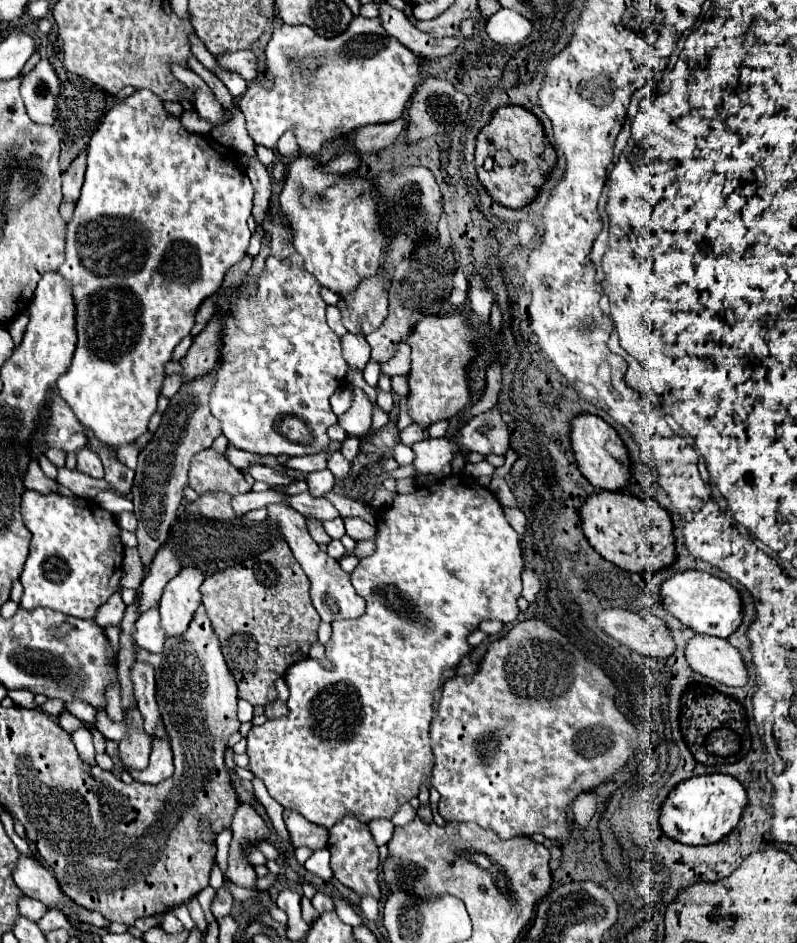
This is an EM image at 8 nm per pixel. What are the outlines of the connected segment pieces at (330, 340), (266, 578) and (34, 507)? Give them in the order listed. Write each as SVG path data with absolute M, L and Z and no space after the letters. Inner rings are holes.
M270 214L266 216L264 220L264 226L262 228L270 228L270 232L274 232L274 240L270 240L270 246L272 246L272 252L270 256L266 258L266 268L260 276L260 284L258 284L258 290L254 296L238 296L238 288L230 290L230 292L222 292L220 298L218 298L218 312L220 314L230 314L224 318L224 348L222 348L222 356L220 356L220 370L216 372L214 376L214 392L210 394L210 410L212 414L222 422L222 432L224 436L228 438L230 444L234 444L236 448L242 448L242 450L248 450L248 452L254 452L254 454L272 454L272 456L280 456L280 454L286 454L286 456L306 456L306 454L320 454L320 452L328 452L328 446L330 446L330 438L326 434L326 430L336 424L336 414L332 412L330 408L330 402L328 398L334 394L334 390L344 382L346 378L346 372L348 372L348 364L346 360L342 358L342 346L340 346L340 338L334 334L334 330L326 324L326 304L324 300L320 298L320 284L318 280L314 280L314 276L310 276L310 272L306 272L304 264L302 264L302 256L294 250L292 246L292 230L290 228L284 228L282 224L278 224ZM284 416L296 416L300 420L306 422L306 426L310 428L312 432L312 442L310 444L298 444L298 442L290 442L286 436L282 436L278 432L278 424L282 422Z
M282 540L276 542L270 550L262 552L258 558L252 558L238 568L226 568L218 574L212 574L202 584L202 604L220 640L228 670L236 680L238 696L248 700L252 706L266 706L268 702L274 702L278 698L274 680L284 676L292 664L304 660L310 652L310 646L318 640L316 630L320 624L320 616L318 612L314 612L308 590L308 576L294 560L290 546Z
M24 490L20 514L24 526L32 532L30 542L30 556L26 560L24 572L20 582L24 586L24 596L20 606L22 608L52 608L66 616L74 618L94 618L96 610L118 590L120 570L118 564L122 562L120 546L120 528L114 524L114 514L100 508L94 500L84 500L76 496L62 496L62 494L40 494L34 490Z

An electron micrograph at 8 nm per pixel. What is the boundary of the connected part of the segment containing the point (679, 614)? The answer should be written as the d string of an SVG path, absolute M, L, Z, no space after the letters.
M688 570L666 580L662 584L662 600L664 600L664 608L670 614L674 614L684 626L696 630L698 634L728 638L742 624L740 592L726 580L710 576L706 572Z

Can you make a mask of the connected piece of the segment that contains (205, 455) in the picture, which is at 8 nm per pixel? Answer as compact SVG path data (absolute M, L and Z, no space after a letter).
M212 448L194 456L190 466L190 486L198 494L228 492L234 496L252 490L252 486L244 480L244 474L234 468L224 454L218 454Z

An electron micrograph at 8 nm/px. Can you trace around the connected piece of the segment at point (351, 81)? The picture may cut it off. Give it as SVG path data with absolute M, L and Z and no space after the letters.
M356 16L346 32L334 38L320 38L306 26L286 26L282 20L274 20L274 34L266 48L266 64L266 70L274 74L272 90L266 90L262 82L252 82L246 94L238 100L238 108L246 116L246 130L250 138L266 148L276 148L278 138L286 130L294 130L300 150L304 154L318 154L326 140L340 138L348 130L400 118L416 84L420 82L422 58L386 34L380 20Z

